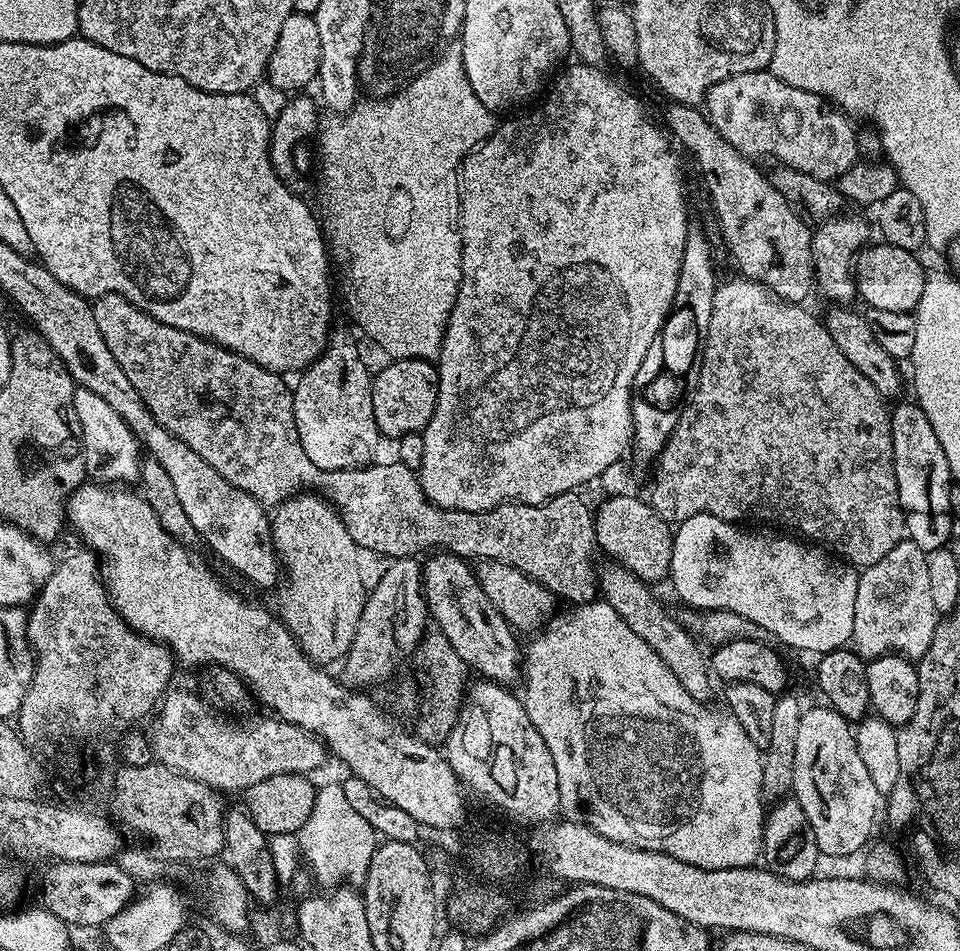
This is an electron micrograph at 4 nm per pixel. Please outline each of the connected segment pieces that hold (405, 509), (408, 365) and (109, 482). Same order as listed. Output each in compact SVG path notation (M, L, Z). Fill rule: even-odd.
M113 292L95 297L92 309L94 322L98 322L98 330L102 330L102 339L110 354L114 354L114 362L122 366L126 378L130 378L130 386L138 390L150 414L154 414L156 421L170 430L174 438L194 450L198 458L214 466L226 482L238 486L238 490L246 490L246 494L253 496L259 504L275 506L291 496L315 490L336 509L350 538L354 538L357 548L365 553L381 552L387 558L399 558L443 550L461 558L480 556L484 560L497 560L522 570L522 574L549 588L561 601L586 602L586 594L590 594L590 566L594 563L592 555L598 552L598 541L593 509L588 509L576 492L564 492L545 504L513 502L499 504L485 512L467 512L431 504L420 489L417 473L399 462L373 462L360 469L329 472L319 469L302 450L292 409L292 392L289 385L284 385L285 377L281 373L266 370L258 366L258 362L205 340L203 336L166 326Z
M392 360L372 377L374 417L381 437L399 438L423 433L434 414L440 373L431 360Z
M77 387L74 414L78 414L80 445L84 447L84 471L89 481L105 486L132 486L140 479L142 445L118 414L98 394Z

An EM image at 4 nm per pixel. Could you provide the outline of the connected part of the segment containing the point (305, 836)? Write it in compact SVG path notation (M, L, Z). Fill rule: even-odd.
M330 782L317 789L315 803L308 820L302 825L297 837L299 855L314 868L332 868L330 877L346 876L358 886L368 873L379 839L375 829L349 805L341 783Z

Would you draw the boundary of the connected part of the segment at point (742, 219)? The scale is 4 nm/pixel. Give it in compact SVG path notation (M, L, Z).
M675 102L667 106L664 112L667 131L677 145L680 143L696 159L696 168L704 179L704 188L720 223L720 236L733 262L740 267L737 268L739 275L758 282L777 300L787 304L804 302L814 292L813 229L800 221L803 220L801 213L784 201L782 194L774 190L771 179L765 173L763 176L753 161L716 133L699 107Z

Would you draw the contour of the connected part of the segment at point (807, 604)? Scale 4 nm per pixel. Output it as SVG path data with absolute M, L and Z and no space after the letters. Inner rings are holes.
M699 512L675 525L670 581L684 606L692 610L717 608L742 614L742 618L758 622L769 637L777 636L782 643L801 648L804 652L823 654L845 647L854 630L854 598L858 598L860 572L843 559L803 539L788 534L763 536L760 532L743 532L740 528L743 527L739 523L723 520L708 512Z

